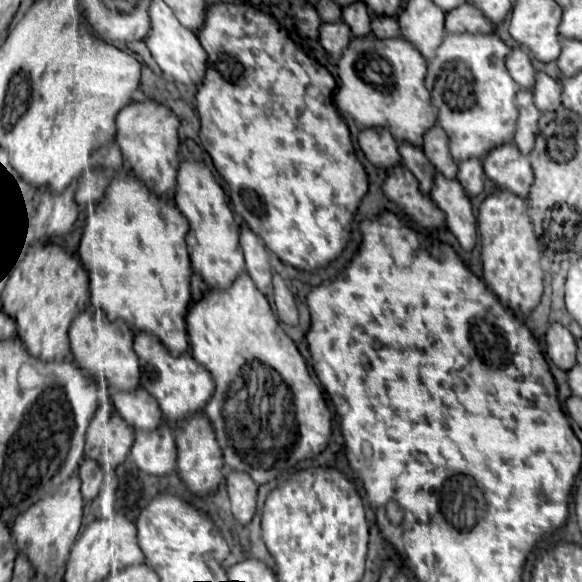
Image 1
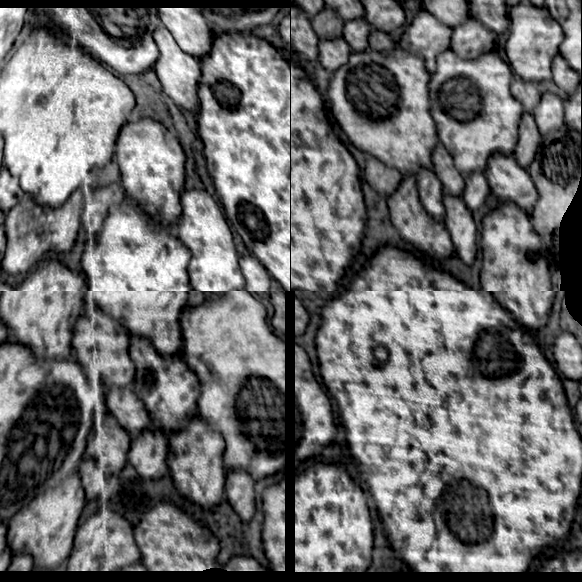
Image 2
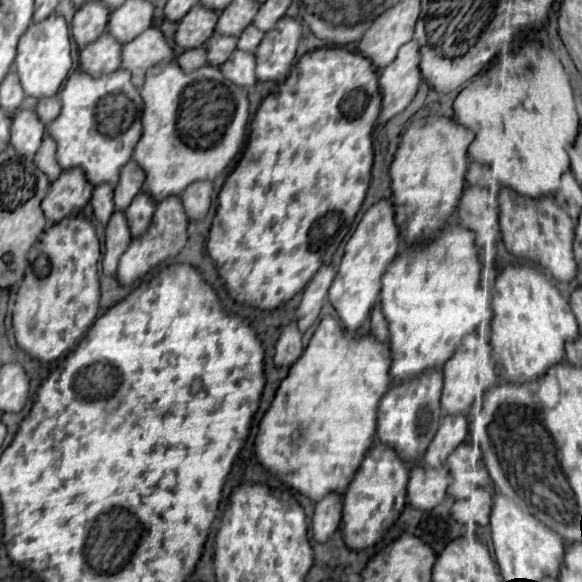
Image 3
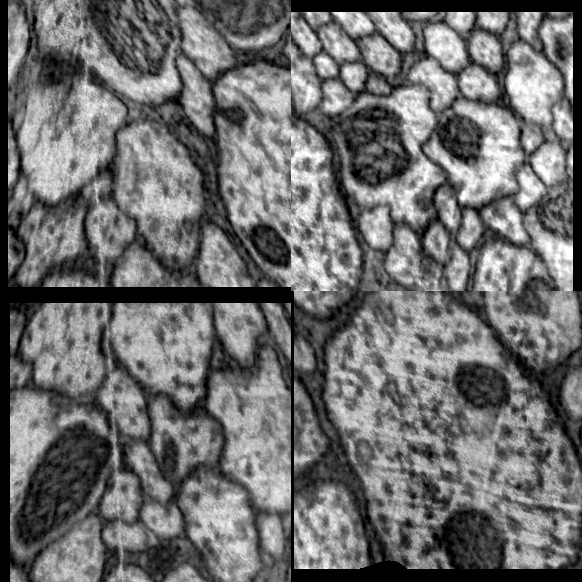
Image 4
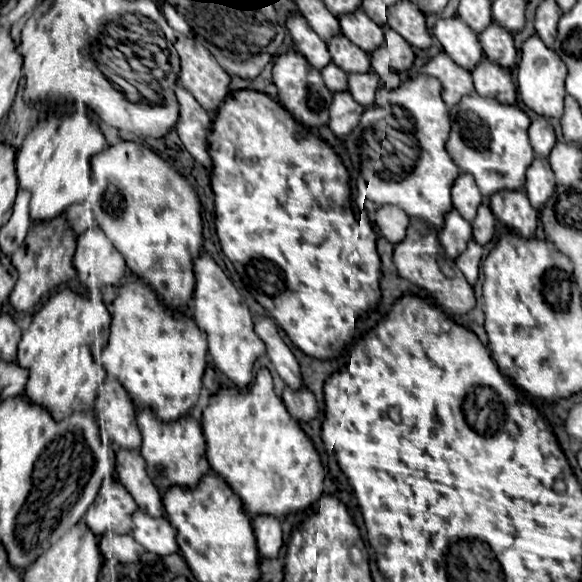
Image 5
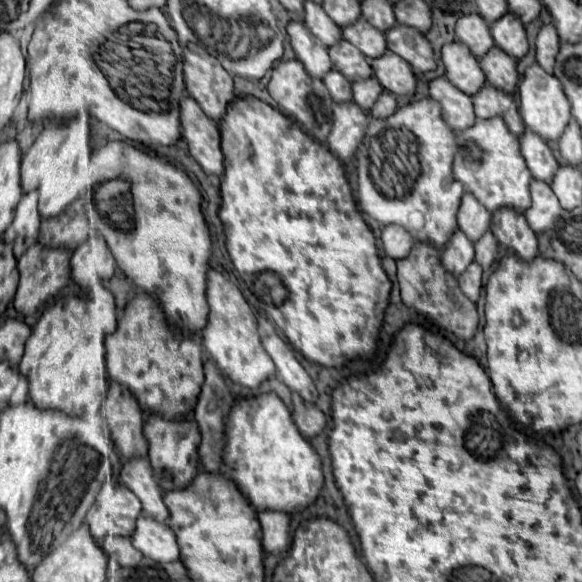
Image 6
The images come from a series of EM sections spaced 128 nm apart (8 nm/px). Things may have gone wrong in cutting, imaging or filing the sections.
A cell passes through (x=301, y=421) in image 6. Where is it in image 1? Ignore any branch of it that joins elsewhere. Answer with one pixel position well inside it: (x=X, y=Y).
(x=286, y=305)

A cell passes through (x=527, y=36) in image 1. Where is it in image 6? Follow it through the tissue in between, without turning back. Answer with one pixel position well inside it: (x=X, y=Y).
(x=545, y=111)

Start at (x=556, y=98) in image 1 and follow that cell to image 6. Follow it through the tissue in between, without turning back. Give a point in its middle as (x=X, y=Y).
(x=569, y=184)

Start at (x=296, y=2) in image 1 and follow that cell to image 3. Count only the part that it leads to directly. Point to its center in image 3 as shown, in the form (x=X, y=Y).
(x=274, y=57)

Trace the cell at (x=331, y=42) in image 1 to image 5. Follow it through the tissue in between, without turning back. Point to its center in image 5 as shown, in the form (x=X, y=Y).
(x=345, y=111)

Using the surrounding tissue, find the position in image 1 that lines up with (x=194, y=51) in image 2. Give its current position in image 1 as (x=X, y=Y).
(x=196, y=43)

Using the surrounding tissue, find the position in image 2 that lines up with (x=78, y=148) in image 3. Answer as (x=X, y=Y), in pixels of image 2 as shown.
(x=501, y=148)

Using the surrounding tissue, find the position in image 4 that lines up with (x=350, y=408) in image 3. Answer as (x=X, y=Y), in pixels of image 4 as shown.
(x=240, y=419)

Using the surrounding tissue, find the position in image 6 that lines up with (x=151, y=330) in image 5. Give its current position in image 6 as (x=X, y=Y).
(x=152, y=322)

